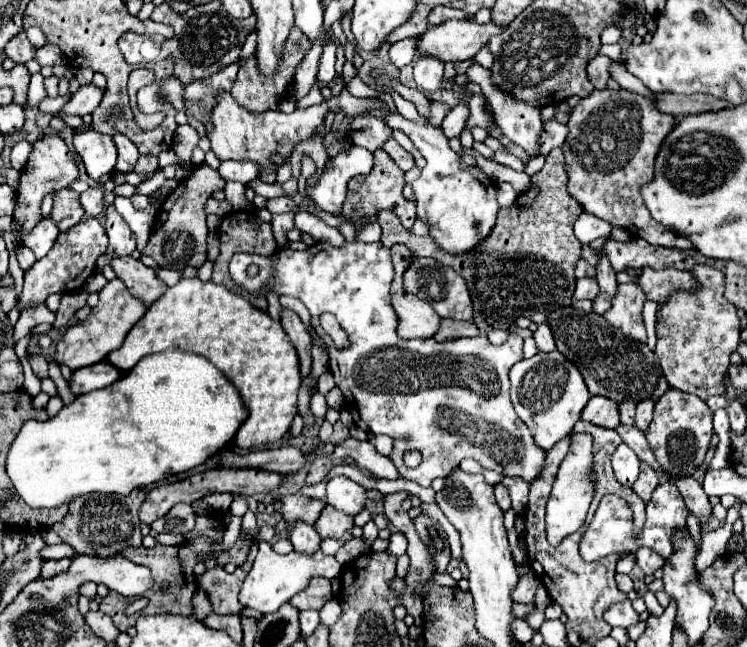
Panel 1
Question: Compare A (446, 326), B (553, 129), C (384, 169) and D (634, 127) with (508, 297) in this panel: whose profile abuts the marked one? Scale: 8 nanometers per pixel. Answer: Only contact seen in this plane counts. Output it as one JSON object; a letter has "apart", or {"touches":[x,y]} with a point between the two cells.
{"A":{"touches":[476,326]},"B":{"touches":[553,148]},"C":{"touches":[396,216]},"D":{"touches":[567,182]}}

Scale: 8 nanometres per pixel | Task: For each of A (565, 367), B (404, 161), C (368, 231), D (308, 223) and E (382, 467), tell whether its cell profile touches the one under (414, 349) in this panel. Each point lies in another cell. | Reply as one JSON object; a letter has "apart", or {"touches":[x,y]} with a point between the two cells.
{"A":{"touches":[514,407]},"B":"apart","C":{"touches":[368,242]},"D":{"touches":[330,244]},"E":{"touches":[394,466]}}

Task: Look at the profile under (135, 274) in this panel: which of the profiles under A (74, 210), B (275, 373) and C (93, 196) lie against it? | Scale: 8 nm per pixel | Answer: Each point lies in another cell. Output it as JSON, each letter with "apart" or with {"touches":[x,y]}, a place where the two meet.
{"A":"apart","B":{"touches":[158,297]},"C":"apart"}

